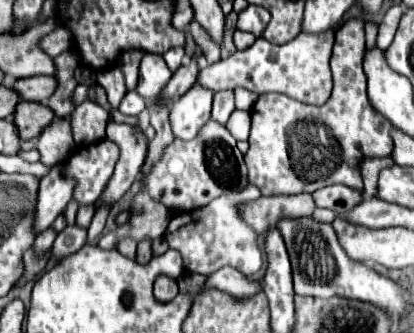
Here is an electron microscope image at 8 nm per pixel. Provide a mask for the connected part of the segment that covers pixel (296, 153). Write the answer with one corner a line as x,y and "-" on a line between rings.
348,19
336,29
336,43
330,59
334,89
322,107
300,103
282,93
264,93
258,97
252,107
250,149
244,161
248,167
248,181
254,183
262,195
314,193
336,183
362,191
360,167
352,167
352,159
358,163
392,153
392,125
374,111
366,95
366,73
362,69
364,51
364,19

